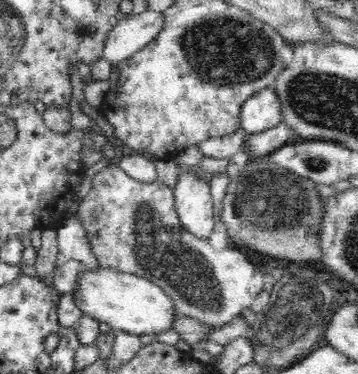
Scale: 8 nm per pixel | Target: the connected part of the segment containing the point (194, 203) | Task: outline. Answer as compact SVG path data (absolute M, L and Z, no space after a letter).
M186 173L180 177L175 189L175 208L184 228L197 238L210 239L214 229L210 183Z

